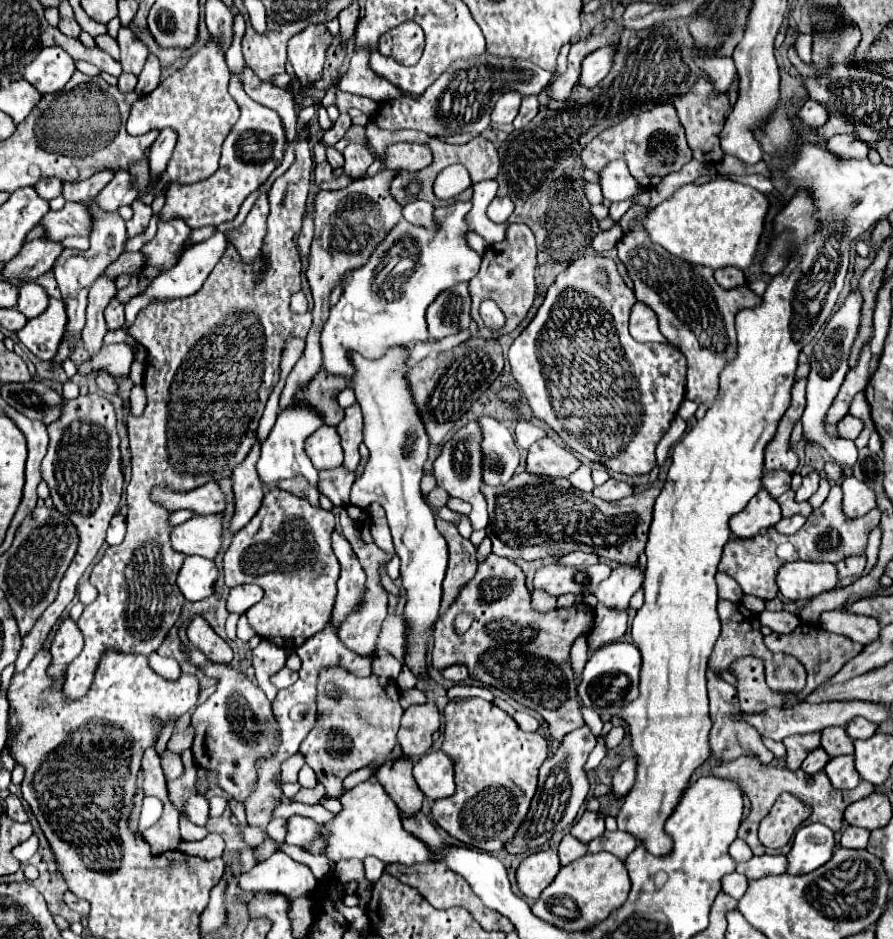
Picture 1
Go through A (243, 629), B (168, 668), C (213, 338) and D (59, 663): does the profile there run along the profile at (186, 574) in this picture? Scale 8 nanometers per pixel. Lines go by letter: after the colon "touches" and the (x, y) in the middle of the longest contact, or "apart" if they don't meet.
A: apart
B: apart
C: touches (177, 578)
D: apart

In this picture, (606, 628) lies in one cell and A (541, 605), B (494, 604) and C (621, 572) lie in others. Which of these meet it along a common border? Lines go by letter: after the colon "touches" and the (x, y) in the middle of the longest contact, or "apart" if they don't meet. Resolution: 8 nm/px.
A: apart
B: touches (592, 622)
C: touches (611, 607)

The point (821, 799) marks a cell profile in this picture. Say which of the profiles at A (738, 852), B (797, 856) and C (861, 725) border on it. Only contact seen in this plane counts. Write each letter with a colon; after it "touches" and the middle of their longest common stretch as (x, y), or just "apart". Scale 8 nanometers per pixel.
A: touches (747, 843)
B: touches (821, 823)
C: apart

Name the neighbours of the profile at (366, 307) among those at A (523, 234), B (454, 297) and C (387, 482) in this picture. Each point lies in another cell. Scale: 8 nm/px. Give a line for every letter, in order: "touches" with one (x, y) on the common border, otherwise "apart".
A: touches (478, 269)
B: touches (431, 303)
C: touches (368, 359)

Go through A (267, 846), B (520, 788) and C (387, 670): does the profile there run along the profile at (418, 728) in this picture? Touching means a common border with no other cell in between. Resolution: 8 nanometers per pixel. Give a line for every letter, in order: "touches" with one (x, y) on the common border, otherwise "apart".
A: apart
B: touches (442, 721)
C: apart

